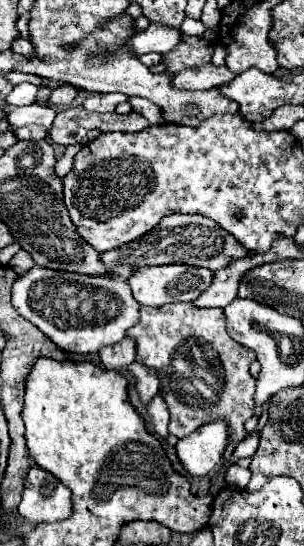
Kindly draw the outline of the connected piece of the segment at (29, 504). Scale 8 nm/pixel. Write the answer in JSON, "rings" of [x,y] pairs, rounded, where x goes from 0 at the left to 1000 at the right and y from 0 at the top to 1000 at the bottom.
{"rings":[[[105,853],[59,938],[105,960],[158,960],[217,952],[237,941],[237,901],[164,864]]]}

